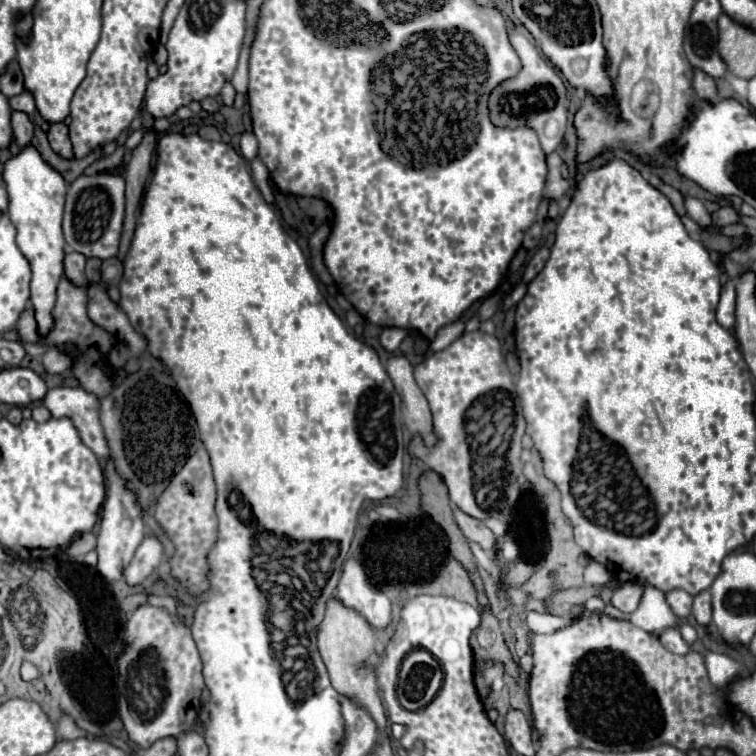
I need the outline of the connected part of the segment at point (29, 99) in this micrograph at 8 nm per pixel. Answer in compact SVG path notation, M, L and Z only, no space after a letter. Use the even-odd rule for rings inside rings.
M25 91L25 93L9 99L9 105L11 105L11 109L15 109L15 111L23 111L23 113L29 113L29 115L35 113L35 99L33 99L31 91Z

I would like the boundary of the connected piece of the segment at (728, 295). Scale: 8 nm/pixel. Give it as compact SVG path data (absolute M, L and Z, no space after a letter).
M727 281L721 289L721 299L717 305L717 323L725 329L733 327L733 309L735 309L735 285Z

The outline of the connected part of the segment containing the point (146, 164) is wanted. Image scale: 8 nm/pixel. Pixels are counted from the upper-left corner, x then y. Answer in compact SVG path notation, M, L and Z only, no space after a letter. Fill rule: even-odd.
M147 129L143 133L141 143L133 149L133 157L125 169L125 179L127 179L127 213L125 213L125 223L123 223L123 235L121 235L121 245L119 245L119 259L125 257L131 239L133 239L133 231L135 231L135 209L141 201L143 195L143 187L147 181L147 175L151 171L151 157L155 151L155 143L157 143L157 133L155 129Z

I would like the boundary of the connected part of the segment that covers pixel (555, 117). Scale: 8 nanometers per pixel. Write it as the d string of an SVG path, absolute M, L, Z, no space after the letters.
M521 33L509 35L513 49L517 51L521 59L521 69L515 77L501 81L489 95L489 117L491 123L505 129L517 129L517 127L531 127L539 141L545 155L555 151L555 147L561 143L565 125L567 125L567 89L563 79L555 73L553 67L545 63L545 59L539 55L537 47Z

